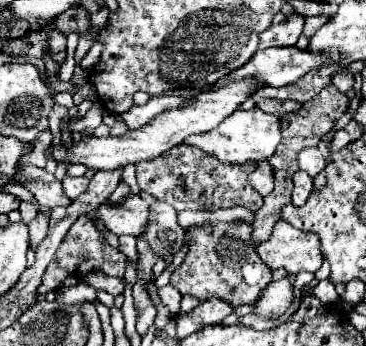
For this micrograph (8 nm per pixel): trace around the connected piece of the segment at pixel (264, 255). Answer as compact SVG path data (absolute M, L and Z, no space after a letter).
M278 221L268 241L256 247L260 259L270 267L284 267L290 275L298 271L316 273L322 267L322 249L316 233L306 233L286 221Z

